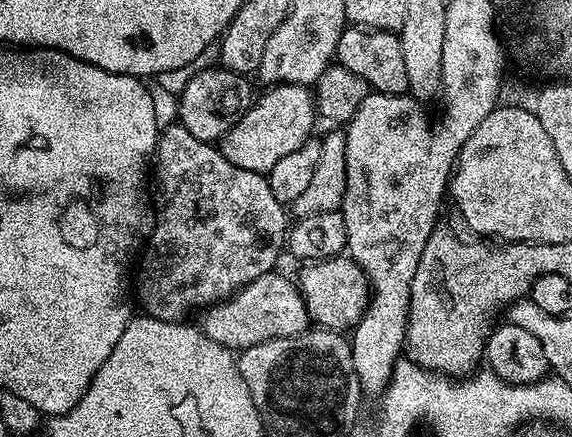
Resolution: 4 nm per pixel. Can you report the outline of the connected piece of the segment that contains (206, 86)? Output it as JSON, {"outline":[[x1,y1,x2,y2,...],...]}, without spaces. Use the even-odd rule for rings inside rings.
{"outline":[[218,68,203,69,184,83,183,90,179,93,179,117,177,117,178,124,183,125,185,131,189,131,189,135,212,143,222,142,223,136,237,124,244,111,253,104,251,85,247,82,250,80,244,74,233,72,232,69]]}

